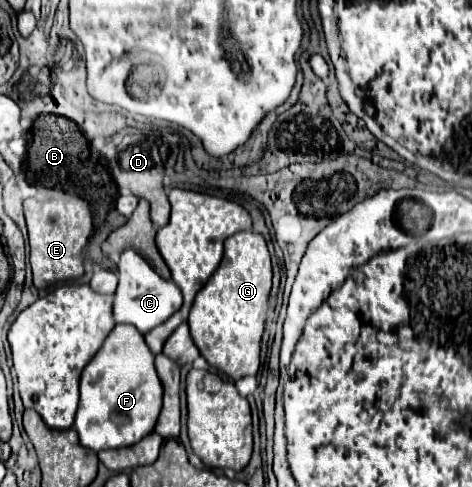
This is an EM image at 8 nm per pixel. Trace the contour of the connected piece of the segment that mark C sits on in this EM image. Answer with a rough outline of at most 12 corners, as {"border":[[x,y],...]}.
{"border":[[136,252],[118,260],[114,320],[142,334],[182,306],[182,292]]}

